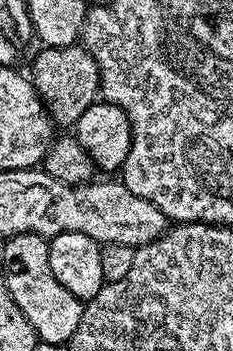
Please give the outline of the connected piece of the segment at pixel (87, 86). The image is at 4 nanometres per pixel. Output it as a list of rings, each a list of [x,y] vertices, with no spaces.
[[[42,48],[39,51],[34,58],[34,74],[32,73],[34,91],[41,98],[55,127],[73,127],[96,101],[99,76],[93,56],[82,48]]]

